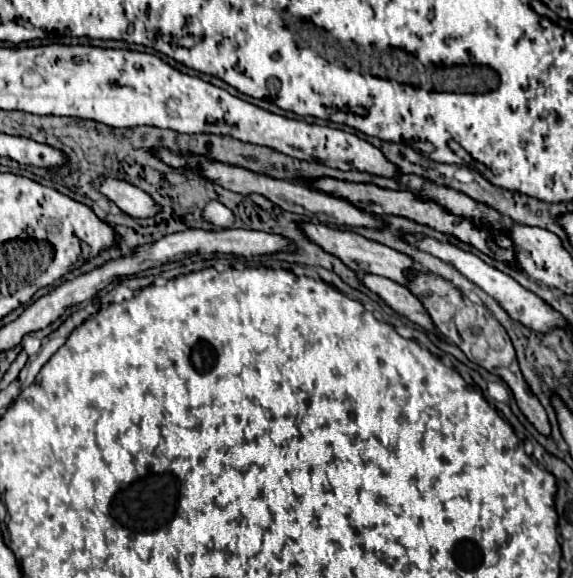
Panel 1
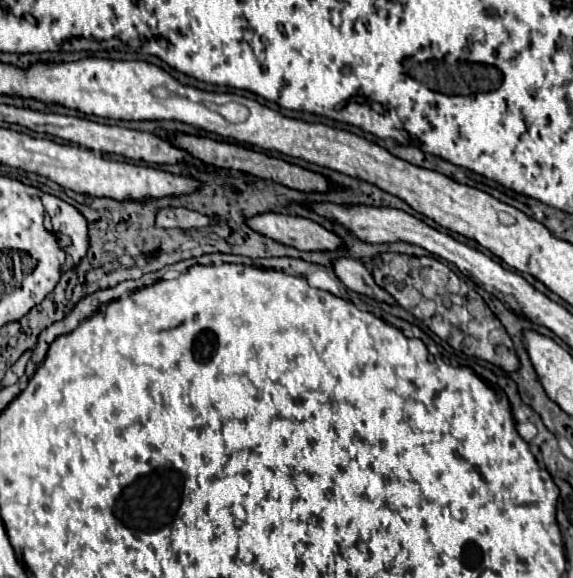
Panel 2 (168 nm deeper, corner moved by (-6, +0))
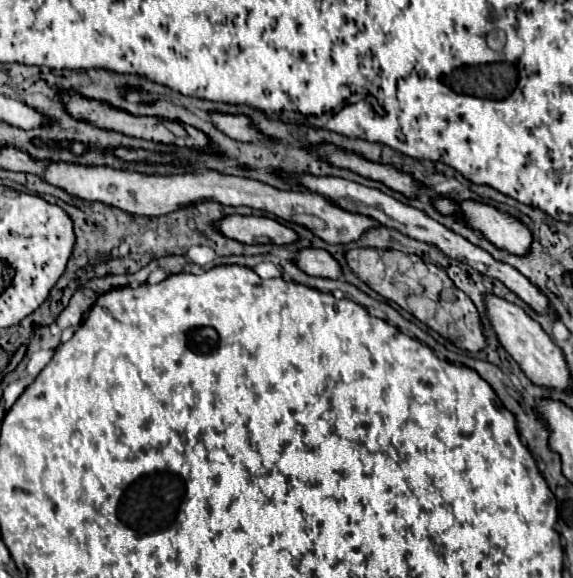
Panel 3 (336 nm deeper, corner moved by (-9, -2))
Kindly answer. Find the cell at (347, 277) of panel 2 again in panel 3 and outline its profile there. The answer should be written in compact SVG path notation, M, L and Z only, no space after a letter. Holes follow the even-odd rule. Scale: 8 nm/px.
M302 249L300 257L296 257L296 265L316 277L328 277L328 279L340 279L342 269L338 261L324 249Z

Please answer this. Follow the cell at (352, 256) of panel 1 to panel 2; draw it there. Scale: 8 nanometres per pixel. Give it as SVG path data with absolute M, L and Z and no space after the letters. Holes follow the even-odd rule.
M261 213L247 219L247 225L263 237L301 251L333 251L341 245L341 239L335 233L305 217Z

